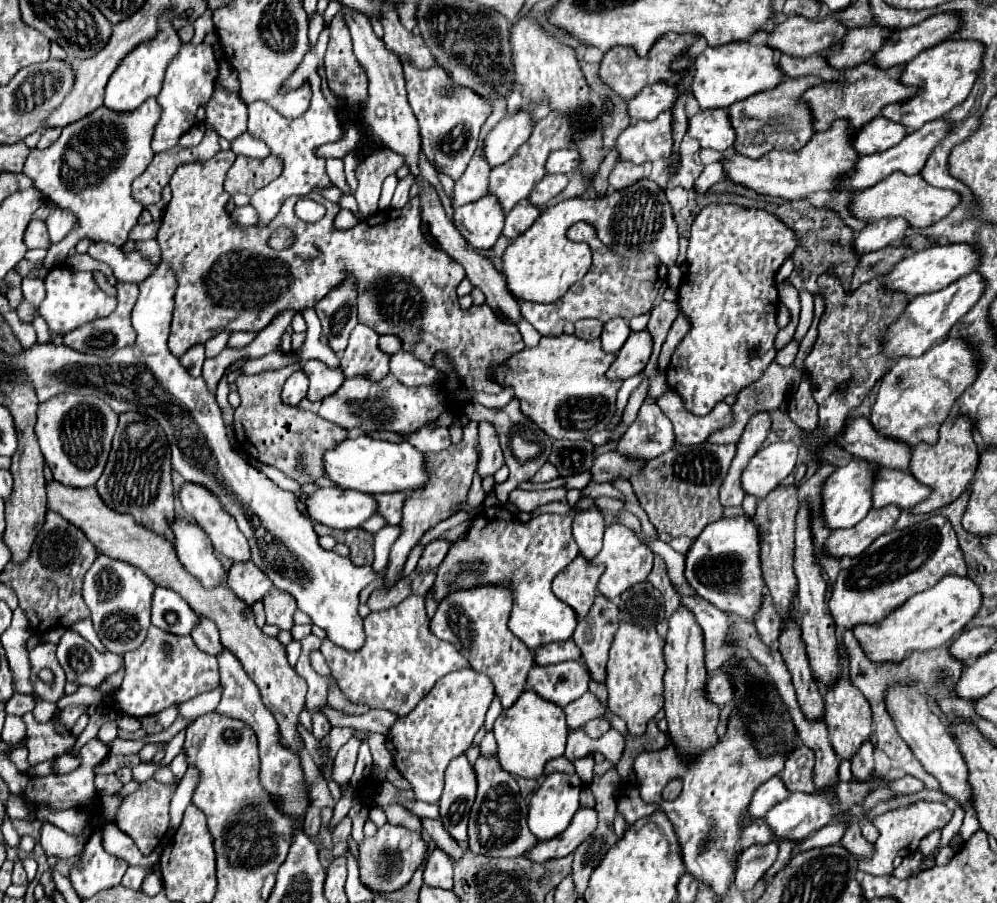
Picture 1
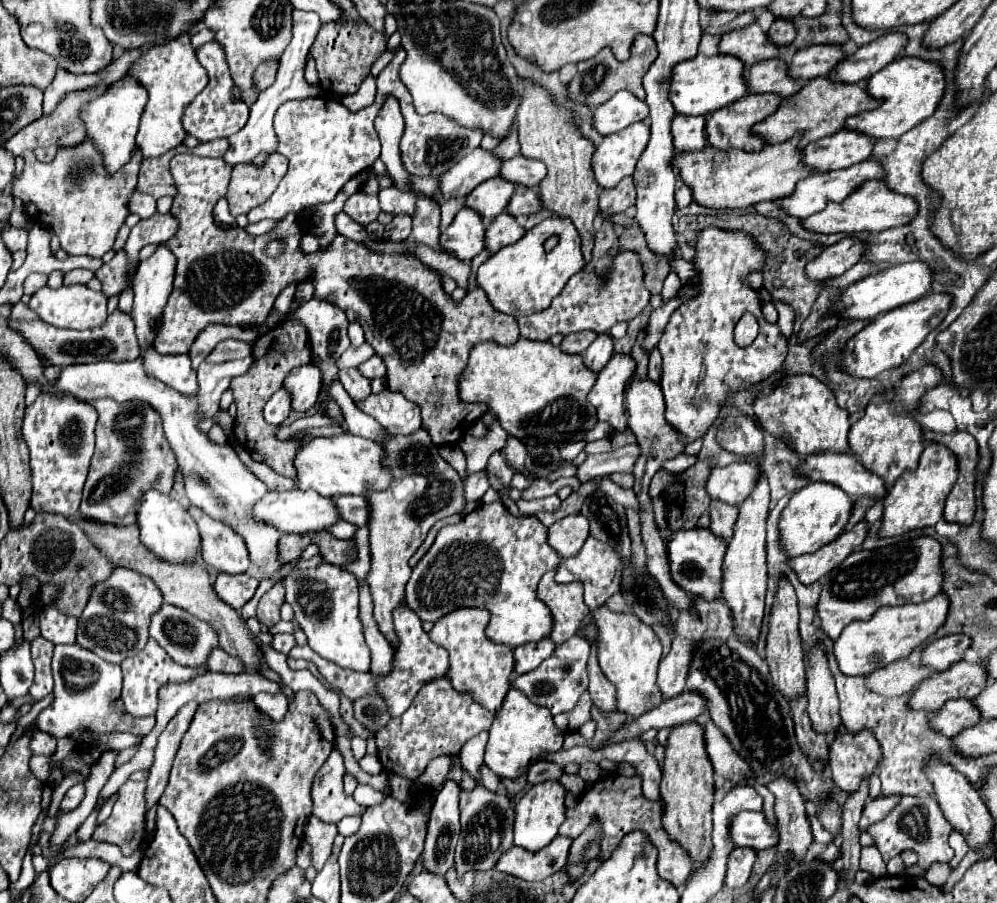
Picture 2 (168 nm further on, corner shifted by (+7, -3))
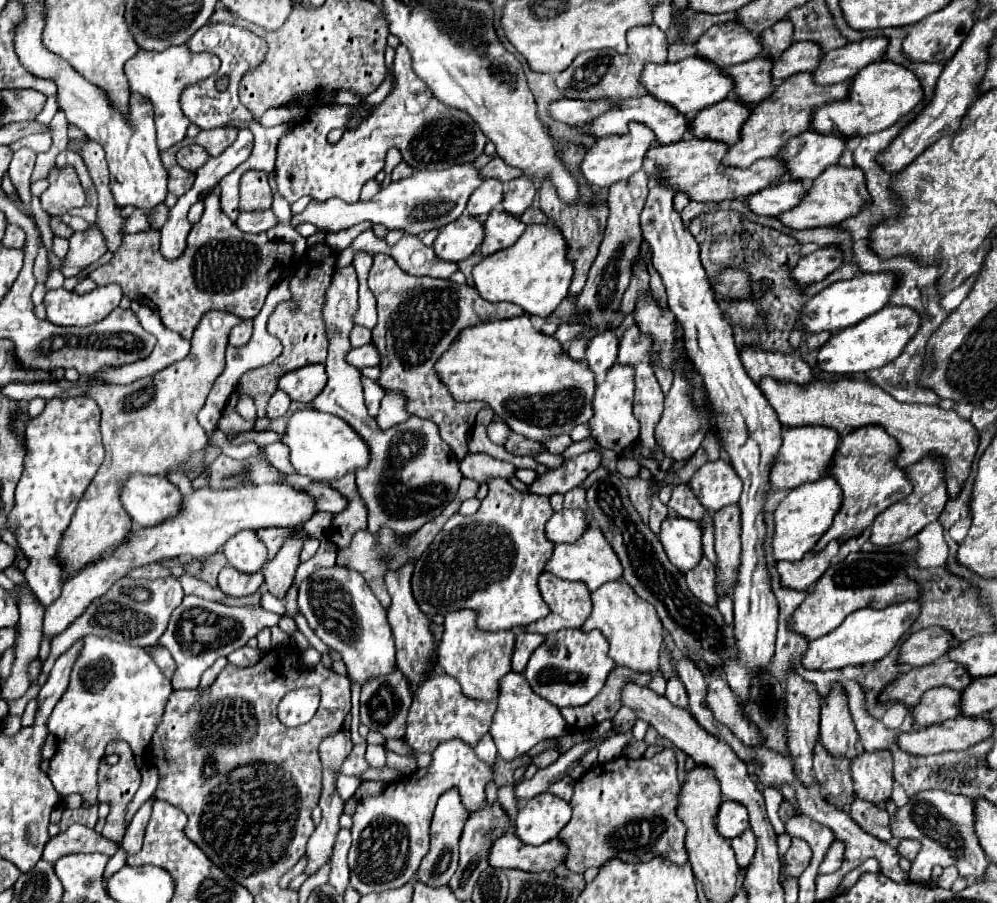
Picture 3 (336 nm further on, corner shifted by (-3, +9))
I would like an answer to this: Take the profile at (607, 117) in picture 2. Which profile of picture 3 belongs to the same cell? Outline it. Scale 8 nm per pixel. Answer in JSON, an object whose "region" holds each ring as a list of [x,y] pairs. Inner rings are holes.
{"region":[[[561,96],[557,102],[551,104],[549,112],[555,120],[561,120],[565,124],[571,126],[581,126],[587,124],[589,120],[595,120],[597,116],[609,112],[609,108],[613,108],[611,100],[593,100],[593,102],[585,102],[585,100],[571,100]]]}

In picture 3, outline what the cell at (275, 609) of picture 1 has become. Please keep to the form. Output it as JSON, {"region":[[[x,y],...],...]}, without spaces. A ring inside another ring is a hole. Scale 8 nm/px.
{"region":[[[289,540],[289,544],[285,544],[285,548],[281,548],[281,552],[277,552],[277,556],[263,568],[267,588],[279,600],[285,598],[287,590],[293,584],[293,576],[299,566],[301,546],[301,540]]]}

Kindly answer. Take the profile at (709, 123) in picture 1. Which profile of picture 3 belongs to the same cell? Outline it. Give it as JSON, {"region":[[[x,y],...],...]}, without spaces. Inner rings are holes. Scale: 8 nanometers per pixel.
{"region":[[[645,94],[645,96],[641,96],[641,98],[629,98],[629,100],[617,102],[605,116],[599,116],[597,120],[585,124],[583,130],[585,130],[587,134],[597,136],[597,138],[603,138],[603,136],[609,136],[609,134],[625,134],[625,132],[627,132],[627,124],[629,124],[631,120],[649,126],[649,128],[655,132],[655,136],[657,136],[657,140],[659,140],[661,144],[671,144],[671,142],[681,140],[681,138],[689,132],[689,120],[691,120],[691,118],[687,118],[687,116],[681,114],[681,112],[677,112],[677,108],[673,108],[671,104],[665,104],[663,100],[657,100],[653,94]]]}

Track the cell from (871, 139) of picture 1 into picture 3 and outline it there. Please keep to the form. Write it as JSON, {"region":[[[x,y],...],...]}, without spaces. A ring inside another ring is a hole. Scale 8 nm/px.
{"region":[[[805,132],[785,146],[777,154],[779,160],[787,164],[789,176],[793,180],[815,180],[825,168],[839,164],[847,138],[837,134],[821,134],[821,132]]]}

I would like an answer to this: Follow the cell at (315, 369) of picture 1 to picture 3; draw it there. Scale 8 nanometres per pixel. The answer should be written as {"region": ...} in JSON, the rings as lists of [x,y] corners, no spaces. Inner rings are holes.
{"region":[[[309,364],[297,368],[279,380],[279,388],[285,390],[293,400],[309,404],[321,394],[321,388],[325,388],[325,366]]]}

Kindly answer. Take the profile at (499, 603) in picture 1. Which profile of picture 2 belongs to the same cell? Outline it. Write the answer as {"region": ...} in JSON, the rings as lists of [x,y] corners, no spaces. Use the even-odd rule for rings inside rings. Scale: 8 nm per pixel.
{"region":[[[459,608],[435,622],[429,632],[431,640],[449,652],[447,678],[453,688],[461,694],[473,696],[489,712],[497,712],[509,690],[509,676],[513,672],[513,650],[505,644],[495,644],[487,640],[485,626],[489,622],[489,612],[479,608]]]}

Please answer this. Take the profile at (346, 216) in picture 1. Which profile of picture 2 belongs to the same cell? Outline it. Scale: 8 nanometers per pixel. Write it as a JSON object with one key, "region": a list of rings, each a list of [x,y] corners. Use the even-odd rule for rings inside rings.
{"region":[[[305,234],[305,236],[301,238],[299,250],[305,252],[305,254],[311,254],[311,252],[317,252],[317,246],[319,246],[319,240],[317,240],[313,234]]]}

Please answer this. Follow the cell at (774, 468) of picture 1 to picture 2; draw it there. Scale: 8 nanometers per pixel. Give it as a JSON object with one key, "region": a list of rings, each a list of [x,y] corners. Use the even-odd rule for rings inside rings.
{"region":[[[733,462],[723,468],[713,468],[705,490],[711,500],[721,500],[725,504],[739,506],[749,494],[759,478],[757,464],[753,462]]]}

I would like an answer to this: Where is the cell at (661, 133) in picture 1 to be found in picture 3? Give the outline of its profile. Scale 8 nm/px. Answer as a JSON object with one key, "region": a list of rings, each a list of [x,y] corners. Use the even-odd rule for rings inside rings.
{"region":[[[629,122],[629,132],[625,136],[605,136],[605,138],[599,138],[597,144],[587,150],[585,160],[581,162],[583,176],[595,188],[609,188],[611,184],[629,178],[633,172],[641,170],[643,158],[645,158],[647,150],[651,148],[653,140],[655,140],[655,136],[653,136],[651,128],[647,128],[641,122]]]}

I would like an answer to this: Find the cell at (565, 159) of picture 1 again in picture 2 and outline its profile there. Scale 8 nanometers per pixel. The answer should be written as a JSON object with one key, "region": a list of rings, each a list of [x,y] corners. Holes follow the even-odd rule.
{"region":[[[521,154],[513,156],[511,160],[505,160],[499,168],[499,176],[511,184],[523,184],[535,188],[539,180],[547,174],[547,168],[539,160],[529,160]]]}

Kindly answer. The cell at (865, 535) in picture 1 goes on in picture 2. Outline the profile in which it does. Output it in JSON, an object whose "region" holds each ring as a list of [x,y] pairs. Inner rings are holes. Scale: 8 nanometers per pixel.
{"region":[[[859,522],[859,524],[855,524],[855,528],[841,534],[837,540],[823,546],[819,552],[813,552],[807,556],[797,556],[797,558],[789,560],[791,570],[797,574],[801,584],[809,586],[809,584],[817,582],[821,576],[831,572],[839,562],[843,562],[849,556],[851,546],[859,546],[865,540],[867,528],[869,528],[867,522]]]}

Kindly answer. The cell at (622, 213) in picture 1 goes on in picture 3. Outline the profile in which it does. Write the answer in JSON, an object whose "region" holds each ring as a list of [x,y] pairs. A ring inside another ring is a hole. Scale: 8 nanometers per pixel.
{"region":[[[531,224],[523,236],[509,248],[485,256],[473,268],[473,280],[479,294],[489,302],[513,302],[529,314],[547,318],[567,296],[573,276],[573,264],[567,258],[567,244],[559,228],[551,224]]]}

